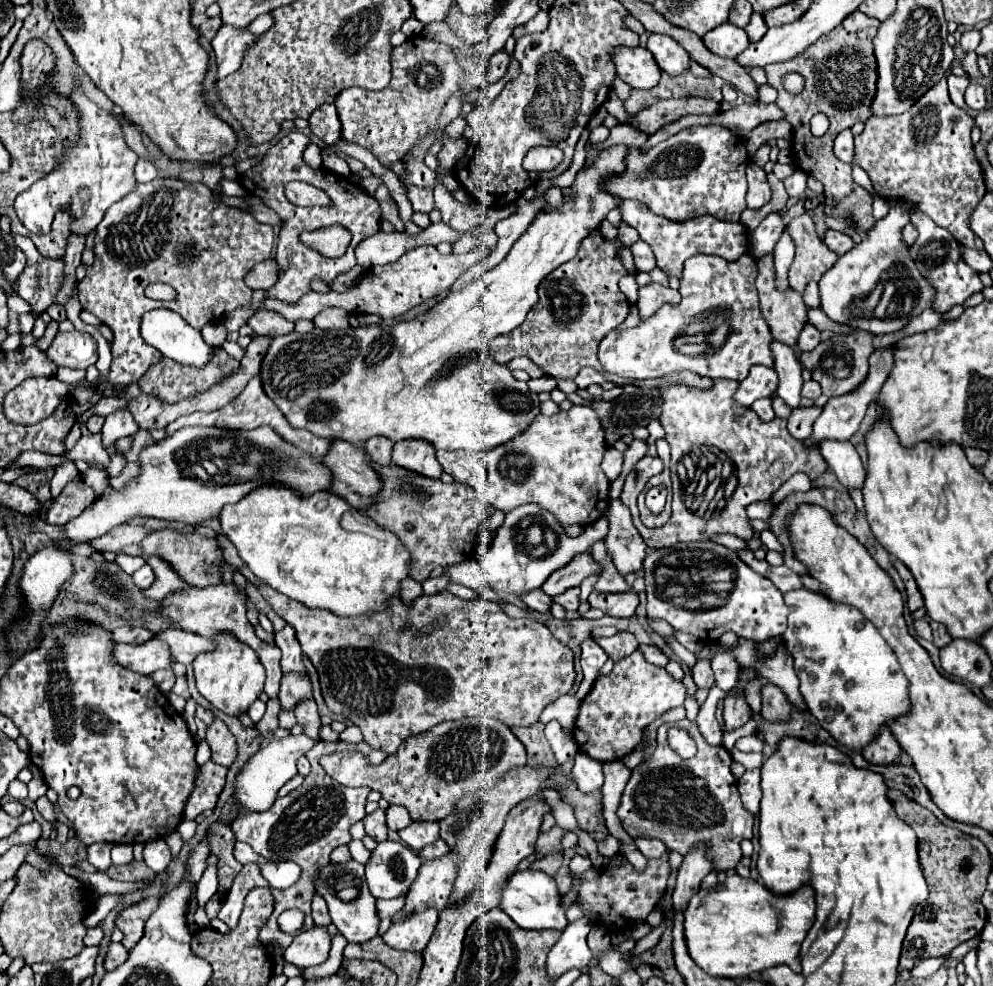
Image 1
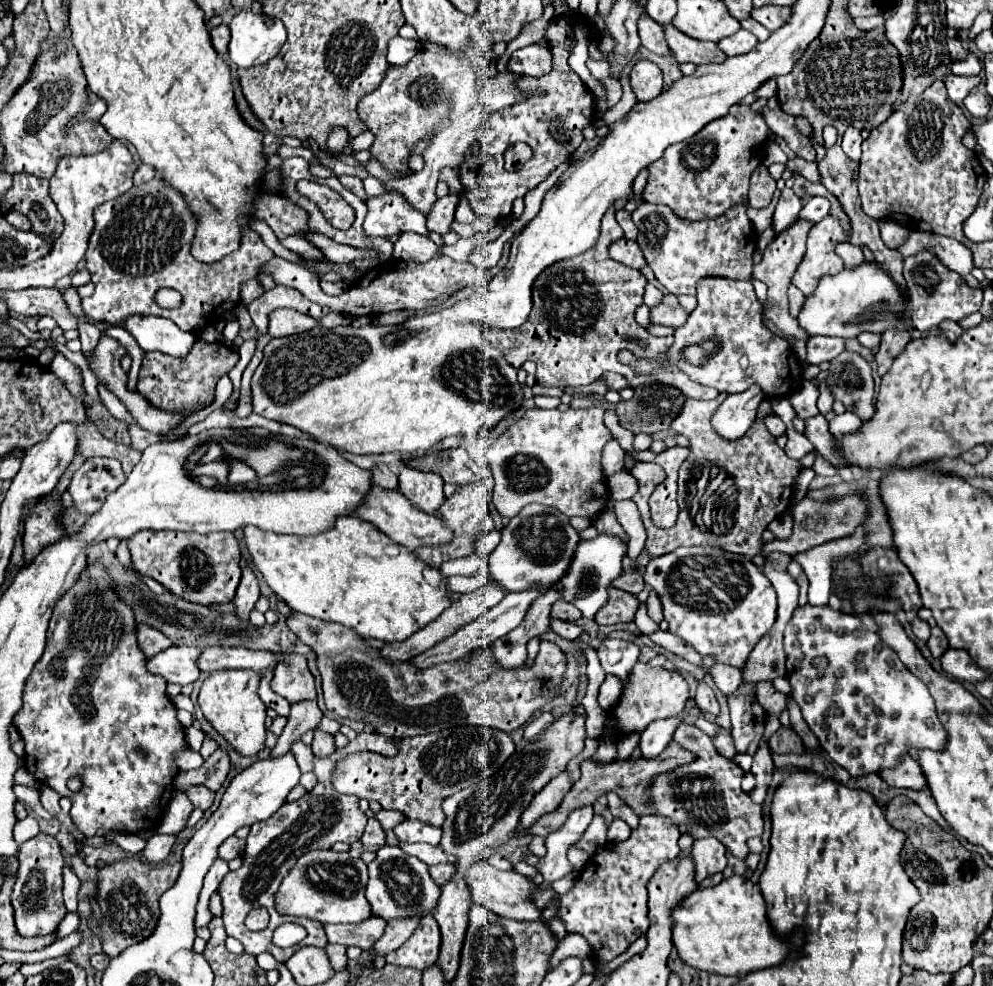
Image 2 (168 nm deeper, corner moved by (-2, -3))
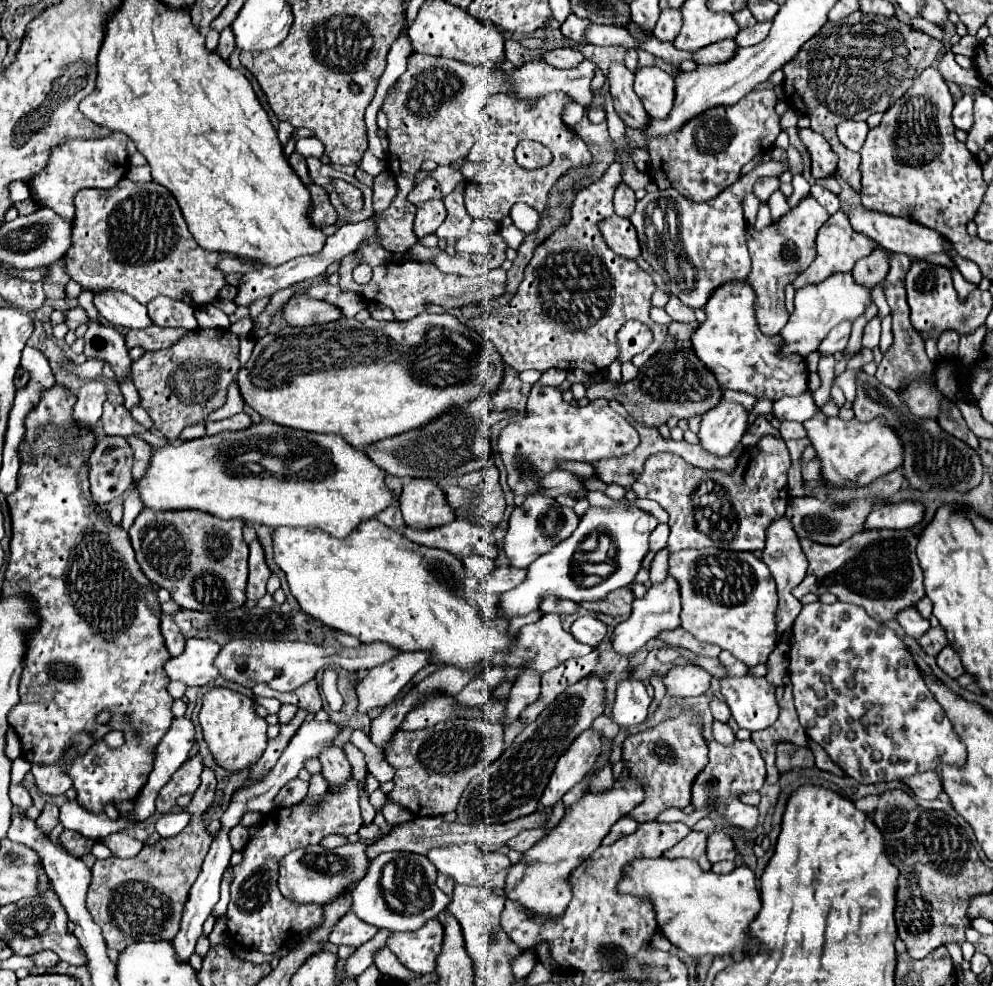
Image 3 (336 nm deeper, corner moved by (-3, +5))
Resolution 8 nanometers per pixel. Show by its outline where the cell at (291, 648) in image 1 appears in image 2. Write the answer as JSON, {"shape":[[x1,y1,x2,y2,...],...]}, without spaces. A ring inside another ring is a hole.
{"shape":[[284,654,290,664,280,664,270,680,272,692,286,698,290,704,316,700,314,678,306,666,306,658,300,654]]}

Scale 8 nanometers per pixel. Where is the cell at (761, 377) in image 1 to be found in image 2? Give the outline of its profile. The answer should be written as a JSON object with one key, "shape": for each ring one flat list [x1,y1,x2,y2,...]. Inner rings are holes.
{"shape":[[748,388,746,392,728,396,718,410,712,414,712,428,722,440,738,440,756,420,756,410,764,400,758,388]]}

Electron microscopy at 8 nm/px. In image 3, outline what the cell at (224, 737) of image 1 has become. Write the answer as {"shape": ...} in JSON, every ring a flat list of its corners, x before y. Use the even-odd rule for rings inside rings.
{"shape":[[203,768,201,786,185,808,193,814,189,826,173,838,163,838,155,844,145,844,133,858,105,858,91,868,91,884,87,890,87,910,99,924,107,948,121,952,137,940,171,940,181,922,181,910,187,900,191,884,201,872,203,858,209,852,211,836,203,824,201,814,213,802,217,778,213,768]]}

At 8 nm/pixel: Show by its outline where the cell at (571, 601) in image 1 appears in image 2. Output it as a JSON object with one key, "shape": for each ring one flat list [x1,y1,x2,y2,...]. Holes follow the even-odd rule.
{"shape":[[556,600,552,604,552,610,550,610,550,618,556,618,556,620,564,620,564,622,576,622,582,614,578,612,578,608,574,608,572,604,566,604,564,600]]}

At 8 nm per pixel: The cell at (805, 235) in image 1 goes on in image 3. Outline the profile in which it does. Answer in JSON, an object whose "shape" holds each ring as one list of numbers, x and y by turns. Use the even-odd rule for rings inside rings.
{"shape":[[835,212,833,216,829,216,827,224,823,228,819,228,817,232,817,256,815,260,811,262,811,266,807,270,803,270,795,280,793,280,793,286,795,288,803,288,807,284,817,284,817,282,823,282,827,276,835,274,835,272,851,272,853,270,853,264,867,256,871,250,875,248,875,244,871,240,867,240,867,236,855,232,851,228,851,224,847,224,847,218,843,216,843,212]]}

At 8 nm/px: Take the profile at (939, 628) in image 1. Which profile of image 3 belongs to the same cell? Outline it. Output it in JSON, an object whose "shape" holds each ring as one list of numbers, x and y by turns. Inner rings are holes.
{"shape":[[941,626,931,628,931,630,929,630,923,638,919,638,917,642,923,646,923,650,925,650,929,656,937,656,937,654,949,644,947,634,945,634,945,630,943,630]]}

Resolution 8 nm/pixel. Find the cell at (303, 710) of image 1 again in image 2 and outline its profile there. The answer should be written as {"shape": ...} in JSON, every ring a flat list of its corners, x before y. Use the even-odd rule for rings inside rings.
{"shape":[[314,730,314,744,312,744,312,752,314,752,314,756,328,756,328,754,332,754,334,750,336,750,336,746,334,746,334,736,330,736,330,734,324,734,324,732,320,732,320,730]]}

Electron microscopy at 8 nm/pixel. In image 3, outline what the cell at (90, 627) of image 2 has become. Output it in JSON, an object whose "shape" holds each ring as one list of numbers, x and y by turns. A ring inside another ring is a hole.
{"shape":[[59,384,43,392,41,402,25,420,27,434,19,446,19,486,7,496,13,538,9,546,11,556,5,572,3,596,31,594,37,600,41,618,41,626,29,640,25,656,19,684,21,702,11,710,9,724,21,738,21,756,31,764,63,766,65,754,71,748,71,738,79,732,91,734,95,738,93,746,83,756,63,766,63,770,67,770,73,782,77,802,85,810,101,814,109,804,135,800,147,784,147,776,153,770,155,746,173,722,173,698,165,688,169,676,163,666,169,652,159,632,159,600,149,586,149,578,141,572,135,560,127,532,123,532,121,526,111,524,109,518,99,518,93,512,87,482,87,456,93,450,93,434,91,430,79,430,79,434,77,430,71,430,71,410,75,400,77,398],[103,710,111,712,107,724,97,722,97,714],[123,714,131,716,129,724,123,722],[111,730,121,730,125,734,125,744,121,748,113,750,103,742,103,736]]}

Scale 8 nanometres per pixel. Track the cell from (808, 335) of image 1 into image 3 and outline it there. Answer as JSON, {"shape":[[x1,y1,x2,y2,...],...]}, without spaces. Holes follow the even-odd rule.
{"shape":[[843,322,843,324,835,326,825,336,825,340,819,344,819,352,821,354,835,354,835,352,845,350,847,340,849,340,849,334,851,334,851,322]]}

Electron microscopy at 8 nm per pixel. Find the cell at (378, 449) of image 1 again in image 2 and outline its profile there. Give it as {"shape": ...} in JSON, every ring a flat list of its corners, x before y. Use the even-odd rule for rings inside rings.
{"shape":[[378,464,372,470,372,482,386,488,386,490,396,490,398,488,398,478,386,464]]}

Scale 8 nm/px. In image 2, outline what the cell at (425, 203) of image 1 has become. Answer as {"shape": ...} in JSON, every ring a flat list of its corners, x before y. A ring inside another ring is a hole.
{"shape":[[454,192,454,194,448,194,448,196,440,198,434,204,434,212,430,212,428,224,426,224,430,232,448,234,452,230,454,212,456,212,456,206,458,206,458,202,460,202,462,196,464,196,464,192]]}

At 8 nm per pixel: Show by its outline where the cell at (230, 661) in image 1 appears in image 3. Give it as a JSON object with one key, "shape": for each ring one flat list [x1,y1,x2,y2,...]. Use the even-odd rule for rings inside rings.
{"shape":[[217,686,203,694,199,722,203,726,205,740,211,748,217,764,221,764,223,768,233,770,233,772,253,766,261,758,261,752,265,750,267,740,269,740,265,718,261,718,255,712,253,700,249,696,243,696,243,694,227,688,227,686]]}

